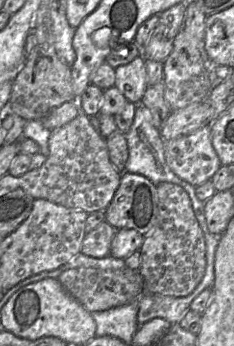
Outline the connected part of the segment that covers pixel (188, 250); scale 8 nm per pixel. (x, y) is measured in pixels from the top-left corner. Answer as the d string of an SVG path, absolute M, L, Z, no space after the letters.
M162 182L156 186L158 196L158 217L153 230L144 236L140 249L139 273L144 280L144 292L169 297L186 297L201 282L206 269L206 243L204 234L195 217L188 193L179 185Z

